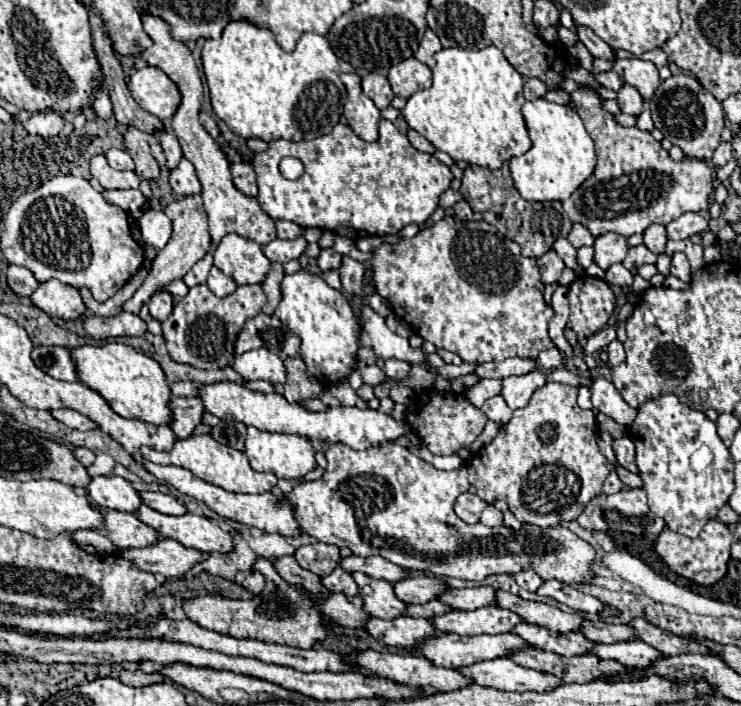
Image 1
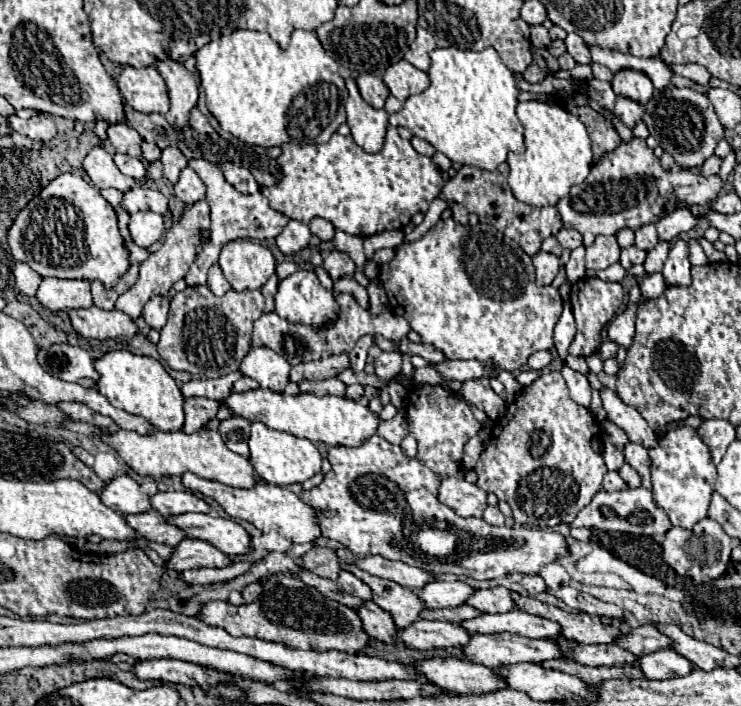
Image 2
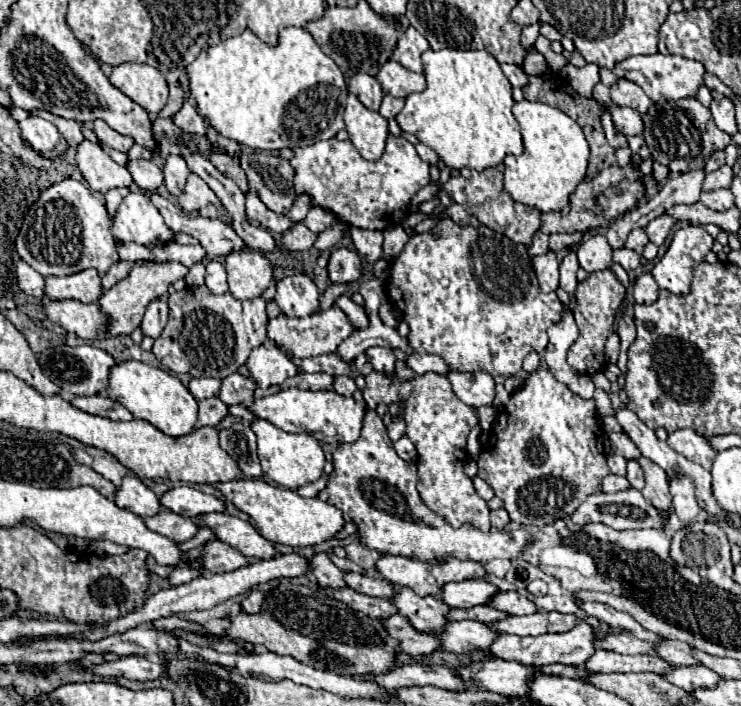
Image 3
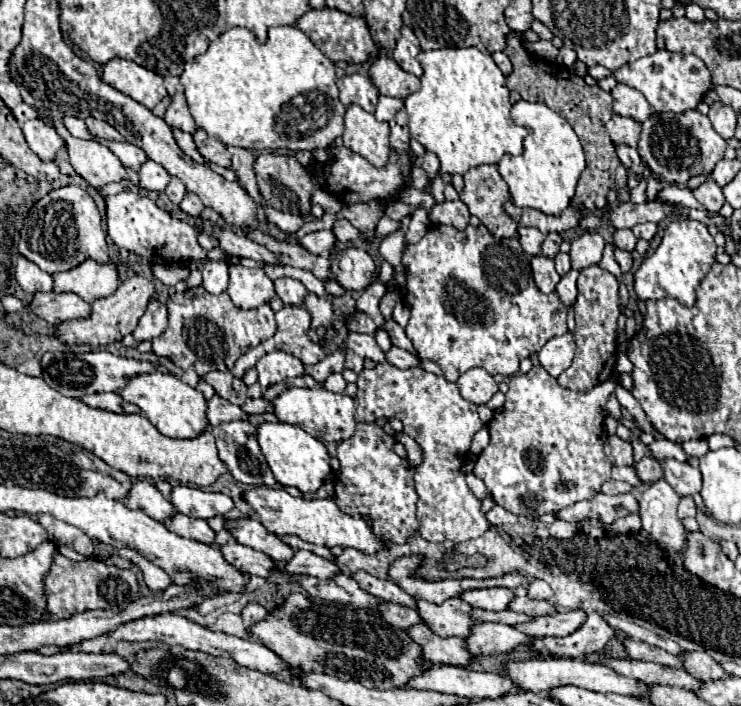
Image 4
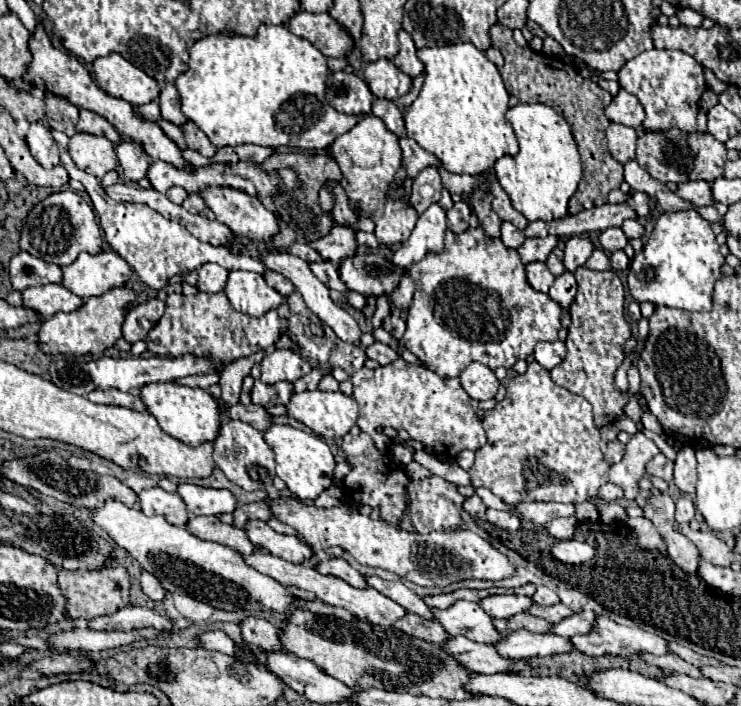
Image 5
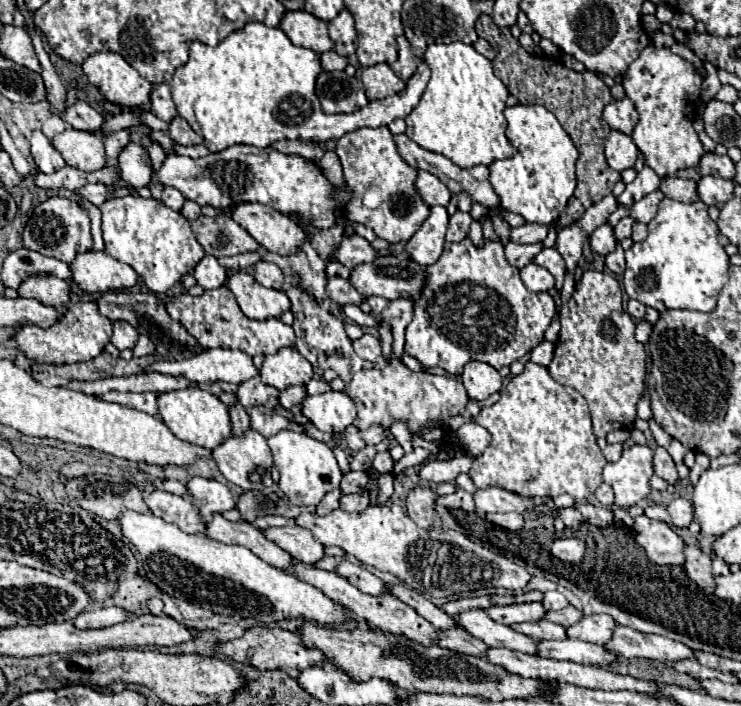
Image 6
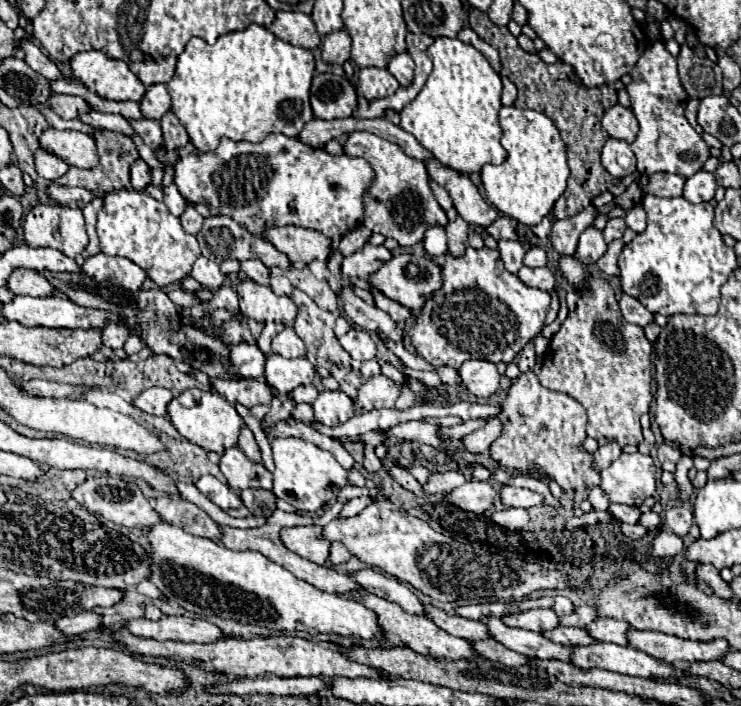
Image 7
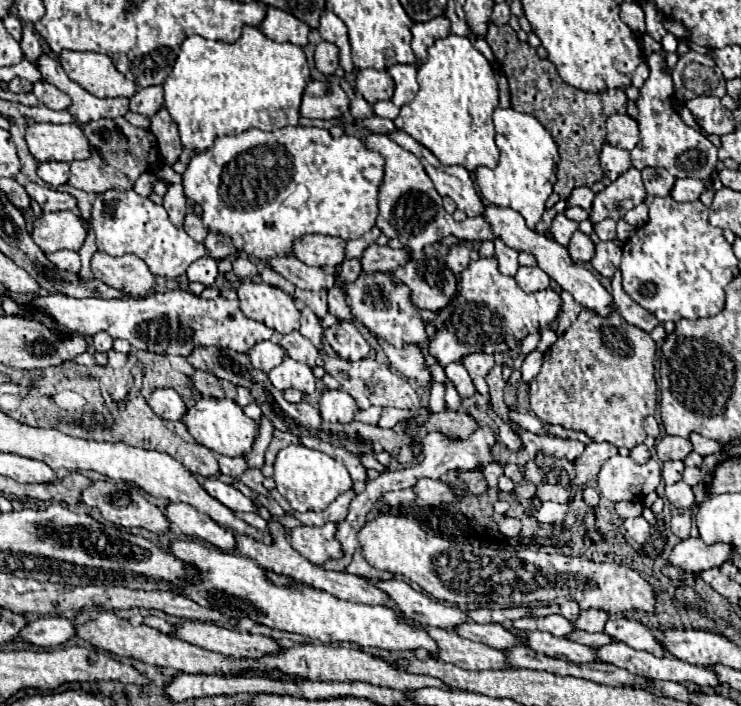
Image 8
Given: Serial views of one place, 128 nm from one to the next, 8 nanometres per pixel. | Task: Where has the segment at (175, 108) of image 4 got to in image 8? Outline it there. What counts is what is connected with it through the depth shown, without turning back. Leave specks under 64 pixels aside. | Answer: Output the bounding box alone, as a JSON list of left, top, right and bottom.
[130,86,164,118]

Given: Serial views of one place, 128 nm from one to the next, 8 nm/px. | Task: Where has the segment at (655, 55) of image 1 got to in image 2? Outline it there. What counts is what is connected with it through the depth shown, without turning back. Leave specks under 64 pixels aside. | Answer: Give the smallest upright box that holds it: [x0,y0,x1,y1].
[668,64,710,86]

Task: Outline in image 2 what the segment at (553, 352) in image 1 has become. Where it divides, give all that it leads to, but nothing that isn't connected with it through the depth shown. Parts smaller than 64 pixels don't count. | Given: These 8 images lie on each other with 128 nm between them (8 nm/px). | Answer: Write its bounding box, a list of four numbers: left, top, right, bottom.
[528,350,554,370]

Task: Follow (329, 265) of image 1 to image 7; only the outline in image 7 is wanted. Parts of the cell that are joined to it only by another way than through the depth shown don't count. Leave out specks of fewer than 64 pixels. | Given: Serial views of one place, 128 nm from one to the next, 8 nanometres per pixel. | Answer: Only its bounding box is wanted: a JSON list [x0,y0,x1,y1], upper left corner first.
[368,254,440,314]

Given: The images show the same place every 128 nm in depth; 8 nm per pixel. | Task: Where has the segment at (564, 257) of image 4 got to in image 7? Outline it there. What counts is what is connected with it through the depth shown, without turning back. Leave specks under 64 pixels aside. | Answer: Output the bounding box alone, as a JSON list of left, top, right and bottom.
[524,248,548,266]

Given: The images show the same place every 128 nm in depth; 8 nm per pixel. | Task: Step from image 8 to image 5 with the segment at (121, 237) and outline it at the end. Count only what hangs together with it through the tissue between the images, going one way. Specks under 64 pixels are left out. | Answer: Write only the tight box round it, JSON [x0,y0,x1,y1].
[40,118,268,290]

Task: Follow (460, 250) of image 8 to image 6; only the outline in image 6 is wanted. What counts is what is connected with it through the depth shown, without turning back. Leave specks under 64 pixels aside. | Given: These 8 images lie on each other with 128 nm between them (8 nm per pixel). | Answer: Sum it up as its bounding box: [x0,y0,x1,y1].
[446,210,472,242]

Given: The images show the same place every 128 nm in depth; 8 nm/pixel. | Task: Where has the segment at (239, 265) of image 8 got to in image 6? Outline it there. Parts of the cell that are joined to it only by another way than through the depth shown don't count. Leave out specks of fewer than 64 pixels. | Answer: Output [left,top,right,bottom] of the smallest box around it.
[254,262,284,290]

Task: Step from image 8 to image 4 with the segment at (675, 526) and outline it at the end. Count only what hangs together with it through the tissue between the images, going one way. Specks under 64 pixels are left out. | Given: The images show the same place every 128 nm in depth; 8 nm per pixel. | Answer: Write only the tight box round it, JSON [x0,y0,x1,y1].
[678,496,696,518]

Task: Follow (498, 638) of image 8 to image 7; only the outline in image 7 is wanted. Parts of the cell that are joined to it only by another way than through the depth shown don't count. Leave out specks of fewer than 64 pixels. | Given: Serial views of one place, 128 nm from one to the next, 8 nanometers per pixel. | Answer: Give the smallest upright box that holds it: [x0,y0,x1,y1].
[424,604,488,640]

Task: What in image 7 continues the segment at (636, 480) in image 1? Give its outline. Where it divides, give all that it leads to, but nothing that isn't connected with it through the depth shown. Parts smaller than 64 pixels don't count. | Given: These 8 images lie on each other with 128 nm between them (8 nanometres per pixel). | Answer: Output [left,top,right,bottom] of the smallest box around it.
[658,444,680,472]

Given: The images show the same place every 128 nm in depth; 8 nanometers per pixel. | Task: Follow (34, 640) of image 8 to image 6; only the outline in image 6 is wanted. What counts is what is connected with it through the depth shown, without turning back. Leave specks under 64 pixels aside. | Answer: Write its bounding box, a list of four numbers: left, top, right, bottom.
[76,606,130,628]

